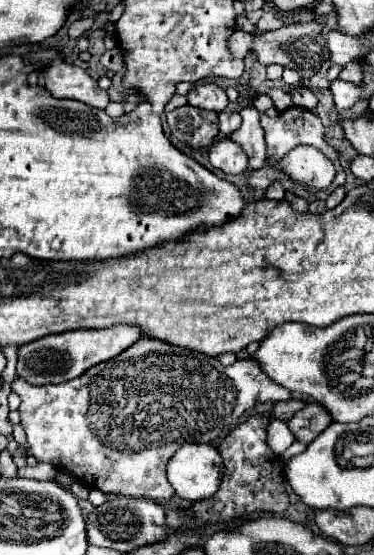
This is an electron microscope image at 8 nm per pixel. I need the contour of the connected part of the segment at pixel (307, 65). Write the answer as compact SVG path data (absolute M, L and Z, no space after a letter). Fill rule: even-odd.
M302 22L302 24L292 24L292 26L284 26L280 30L270 30L264 34L248 34L244 30L234 30L234 34L228 38L228 50L232 54L232 58L236 60L244 60L244 56L248 52L254 52L258 56L258 62L264 66L270 64L280 64L284 68L294 68L304 80L308 80L310 76L314 76L322 62L324 62L324 52L326 46L320 38L320 22Z

